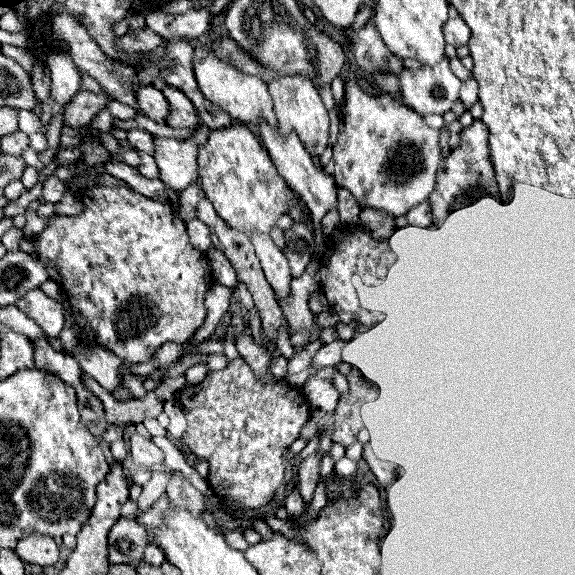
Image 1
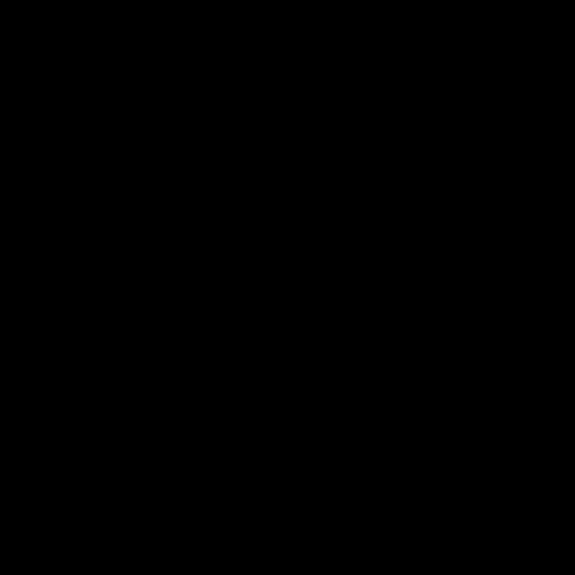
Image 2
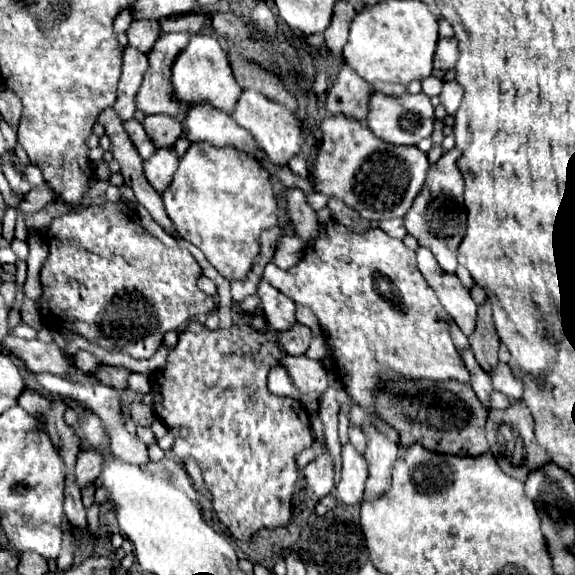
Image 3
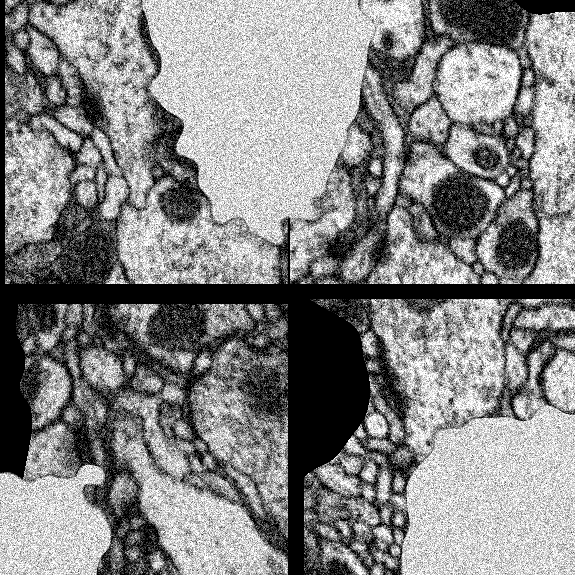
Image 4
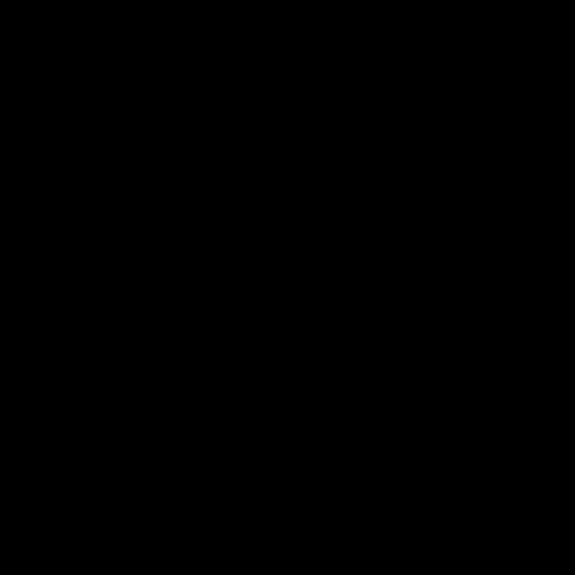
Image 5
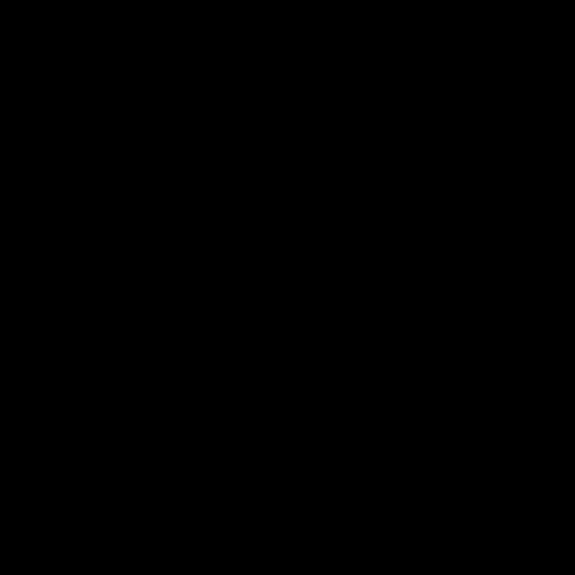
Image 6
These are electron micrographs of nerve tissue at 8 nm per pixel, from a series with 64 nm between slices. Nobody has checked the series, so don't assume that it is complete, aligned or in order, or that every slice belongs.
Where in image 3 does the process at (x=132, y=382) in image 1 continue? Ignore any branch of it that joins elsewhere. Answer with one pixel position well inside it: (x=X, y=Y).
(x=144, y=415)

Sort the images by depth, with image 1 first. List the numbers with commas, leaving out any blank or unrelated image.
1, 3, 4

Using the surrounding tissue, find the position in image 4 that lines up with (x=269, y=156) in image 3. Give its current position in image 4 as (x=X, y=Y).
(x=345, y=159)

